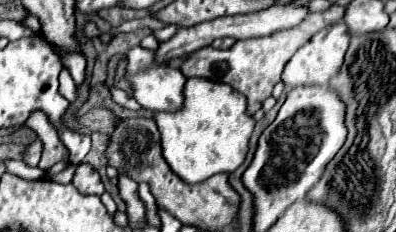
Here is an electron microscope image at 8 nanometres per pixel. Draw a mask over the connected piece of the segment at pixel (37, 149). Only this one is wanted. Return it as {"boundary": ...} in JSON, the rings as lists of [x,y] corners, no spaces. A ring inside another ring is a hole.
{"boundary":[[[39,139],[35,140],[27,147],[27,151],[25,151],[25,155],[23,155],[23,161],[25,161],[27,165],[31,165],[31,167],[37,167],[41,159],[42,150],[42,142]]]}

